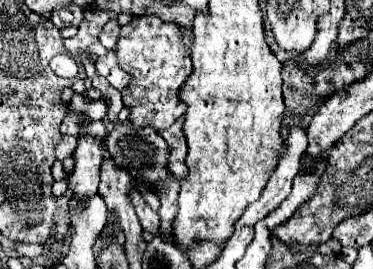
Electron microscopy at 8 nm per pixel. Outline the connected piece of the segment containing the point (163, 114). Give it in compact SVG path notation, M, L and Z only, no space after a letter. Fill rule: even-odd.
M132 17L130 23L122 27L114 51L120 67L132 75L130 85L122 91L122 101L130 107L130 125L162 131L186 113L186 105L180 101L178 93L184 81L192 75L190 47L192 33L184 33L184 29L172 25L172 21L160 21L160 17Z

